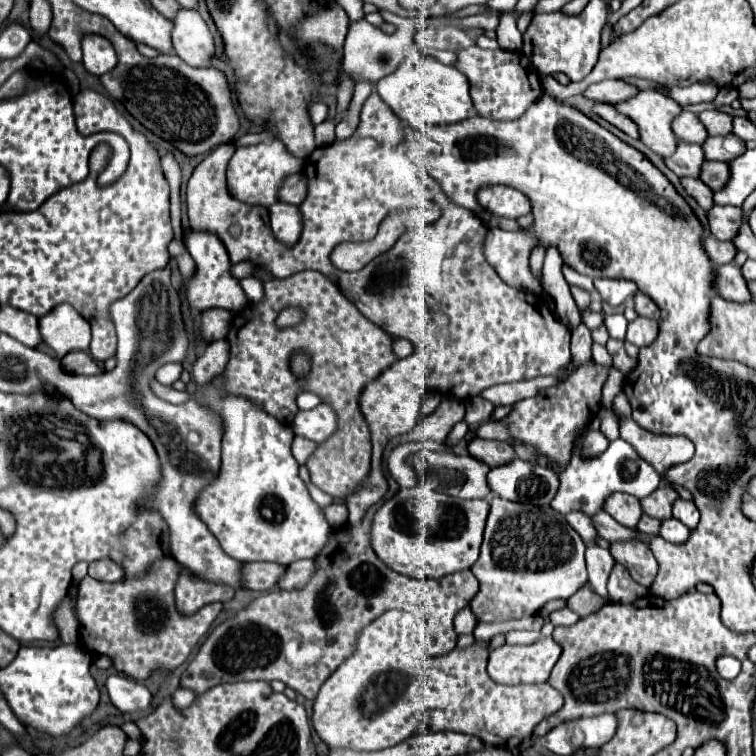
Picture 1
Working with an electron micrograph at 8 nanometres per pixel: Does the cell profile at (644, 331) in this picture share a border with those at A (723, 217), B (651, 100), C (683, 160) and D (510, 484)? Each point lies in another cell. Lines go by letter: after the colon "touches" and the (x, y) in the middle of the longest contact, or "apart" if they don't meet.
A: apart
B: apart
C: apart
D: apart

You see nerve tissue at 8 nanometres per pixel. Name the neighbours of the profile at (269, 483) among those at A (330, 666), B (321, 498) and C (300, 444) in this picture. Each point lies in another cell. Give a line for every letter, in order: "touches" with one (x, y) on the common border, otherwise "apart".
A: touches (324, 544)
B: touches (311, 497)
C: touches (291, 452)

